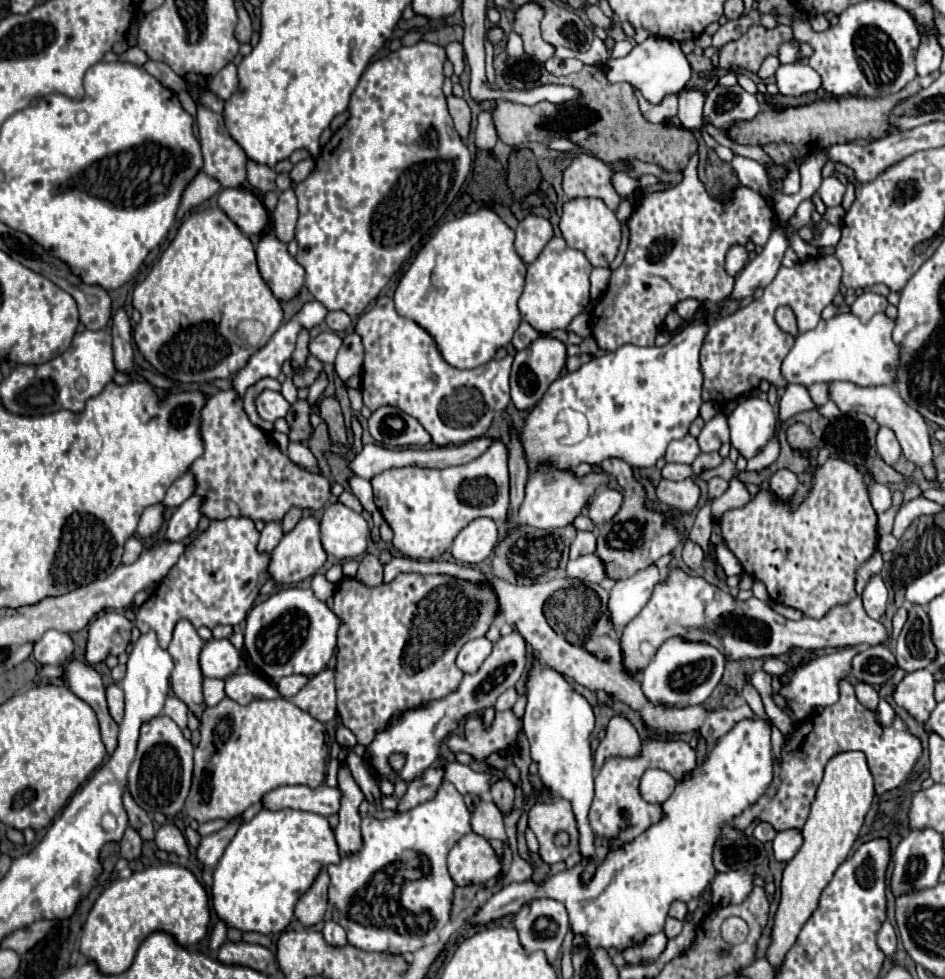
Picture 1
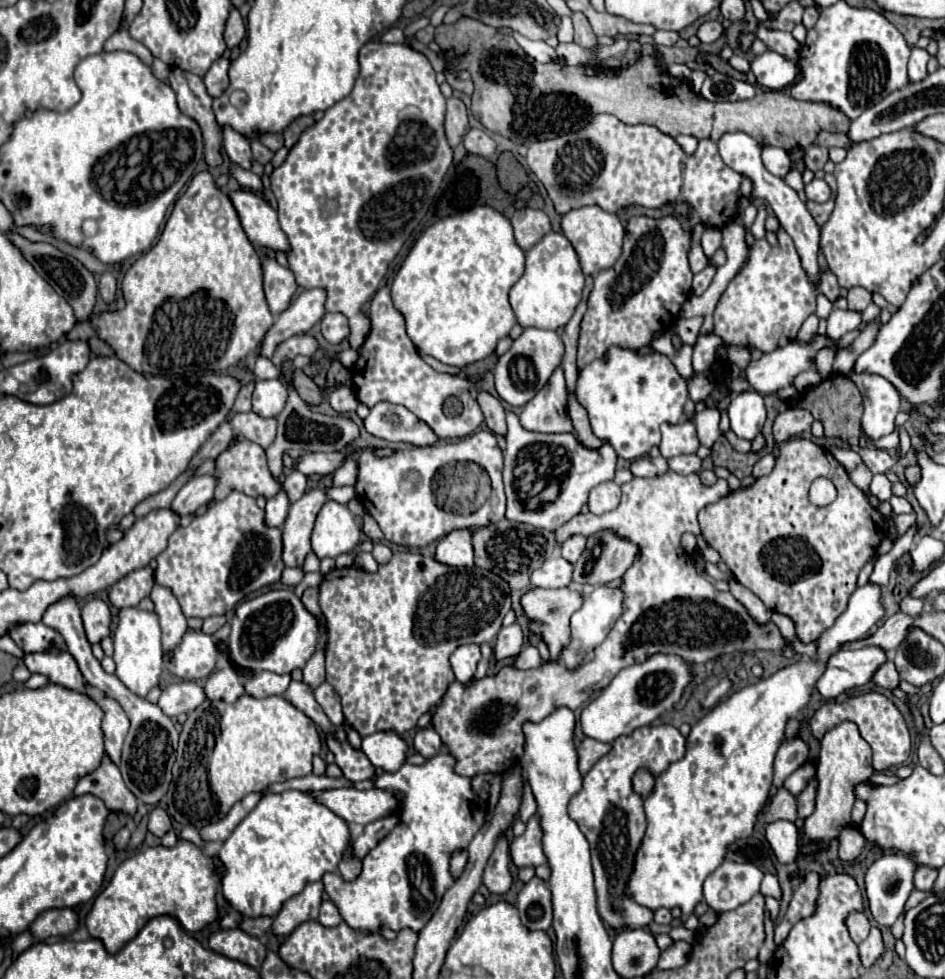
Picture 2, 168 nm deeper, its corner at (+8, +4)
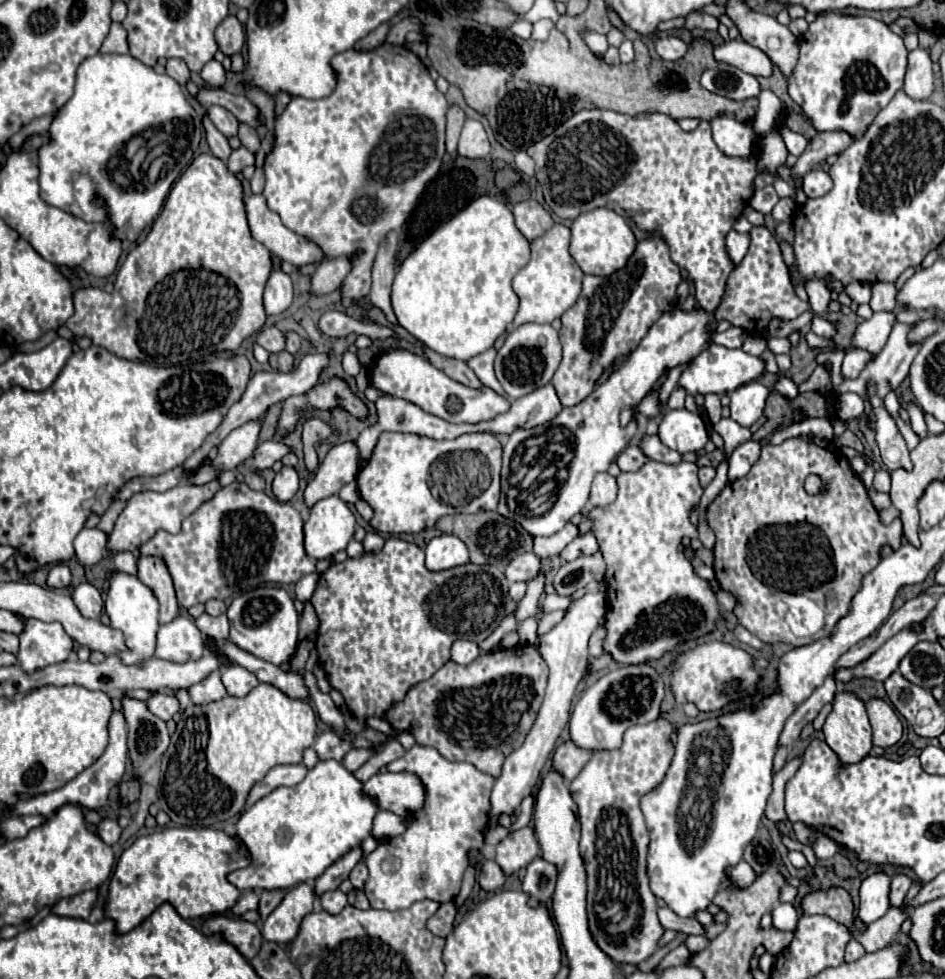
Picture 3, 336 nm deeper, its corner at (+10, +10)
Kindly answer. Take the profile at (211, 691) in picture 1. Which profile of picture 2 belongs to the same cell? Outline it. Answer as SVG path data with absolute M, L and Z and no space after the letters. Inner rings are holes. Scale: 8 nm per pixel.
M181 680L177 684L163 688L161 698L159 698L159 708L167 716L179 716L181 712L195 710L205 698L207 696L205 696L201 684L197 684L193 680Z

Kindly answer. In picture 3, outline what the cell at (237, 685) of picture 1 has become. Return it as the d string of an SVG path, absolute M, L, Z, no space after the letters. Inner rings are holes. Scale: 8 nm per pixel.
M215 670L203 682L199 682L199 684L195 684L195 686L189 688L189 696L191 696L193 704L197 704L197 706L203 706L203 704L221 700L225 694L227 692L225 692L225 686L221 682L221 672L219 670Z

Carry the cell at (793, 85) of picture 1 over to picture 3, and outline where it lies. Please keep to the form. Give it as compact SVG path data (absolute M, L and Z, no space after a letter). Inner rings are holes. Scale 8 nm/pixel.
M727 40L715 48L715 60L741 68L753 76L769 76L773 70L773 62L759 48L743 42L743 40Z

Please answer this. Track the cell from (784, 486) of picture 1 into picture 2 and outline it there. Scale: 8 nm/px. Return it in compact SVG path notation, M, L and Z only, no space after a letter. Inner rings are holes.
M765 454L765 456L755 464L755 468L753 468L753 476L755 476L755 478L761 478L761 476L771 474L773 466L775 466L775 458L773 458L771 454Z

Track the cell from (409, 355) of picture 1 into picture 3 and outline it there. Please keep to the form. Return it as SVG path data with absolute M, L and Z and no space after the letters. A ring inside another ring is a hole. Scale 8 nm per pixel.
M389 350L381 354L373 364L371 364L371 382L375 388L389 396L403 398L421 410L435 414L447 422L481 422L481 420L491 420L501 412L507 412L511 402L498 395L495 390L481 386L481 388L469 388L465 384L459 384L451 380L447 374L443 374L439 368L431 366L423 356L407 352L407 350Z

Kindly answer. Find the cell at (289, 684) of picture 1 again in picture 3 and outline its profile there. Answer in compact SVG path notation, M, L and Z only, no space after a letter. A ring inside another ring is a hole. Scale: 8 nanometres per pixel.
M227 666L221 672L221 682L225 682L227 694L235 696L235 698L247 696L259 684L257 678L249 670L245 670L241 666Z

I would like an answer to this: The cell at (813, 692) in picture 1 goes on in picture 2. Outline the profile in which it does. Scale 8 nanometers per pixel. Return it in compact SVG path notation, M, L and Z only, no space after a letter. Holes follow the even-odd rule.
M865 646L859 650L843 648L829 656L825 672L815 682L815 688L823 698L835 700L841 692L869 682L873 672L885 660L885 652L877 646Z

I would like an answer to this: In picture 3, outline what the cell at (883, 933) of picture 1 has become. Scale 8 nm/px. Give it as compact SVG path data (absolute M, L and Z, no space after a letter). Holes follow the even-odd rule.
M851 940L851 942L847 944L847 948L845 948L845 962L855 962L855 960L859 960L863 954L865 954L865 948L863 948L857 940Z

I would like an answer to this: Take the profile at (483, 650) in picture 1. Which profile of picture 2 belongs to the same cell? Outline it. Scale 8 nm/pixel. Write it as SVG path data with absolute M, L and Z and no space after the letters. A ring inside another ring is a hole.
M465 644L459 646L453 654L451 654L451 668L457 676L457 680L461 684L465 684L467 680L471 680L471 676L477 670L477 664L481 660L481 650L477 644Z

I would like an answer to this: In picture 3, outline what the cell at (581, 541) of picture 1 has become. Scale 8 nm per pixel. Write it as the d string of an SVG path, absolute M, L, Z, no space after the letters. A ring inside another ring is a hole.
M585 534L585 536L577 536L571 544L567 544L565 550L561 552L561 558L569 562L569 560L585 556L585 554L595 554L597 550L599 550L599 546L597 546L597 540L593 538L593 534Z

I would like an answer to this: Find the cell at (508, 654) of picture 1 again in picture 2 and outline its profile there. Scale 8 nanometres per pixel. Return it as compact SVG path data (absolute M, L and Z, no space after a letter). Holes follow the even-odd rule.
M517 624L505 626L499 630L493 642L493 660L501 662L505 658L513 658L521 652L523 648L523 632Z

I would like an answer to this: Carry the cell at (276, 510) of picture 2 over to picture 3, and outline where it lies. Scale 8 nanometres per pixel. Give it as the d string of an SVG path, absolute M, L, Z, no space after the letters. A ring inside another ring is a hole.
M283 466L281 472L275 474L273 480L273 494L279 502L289 502L299 490L299 474L293 466Z

